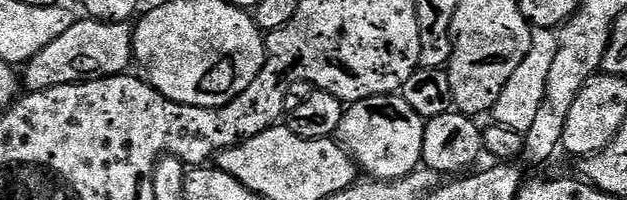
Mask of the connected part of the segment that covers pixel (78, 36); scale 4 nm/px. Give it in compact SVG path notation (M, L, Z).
M90 18L78 19L69 30L54 39L24 65L21 80L30 92L40 92L57 85L97 81L122 75L134 57L134 31L130 23L105 23Z

